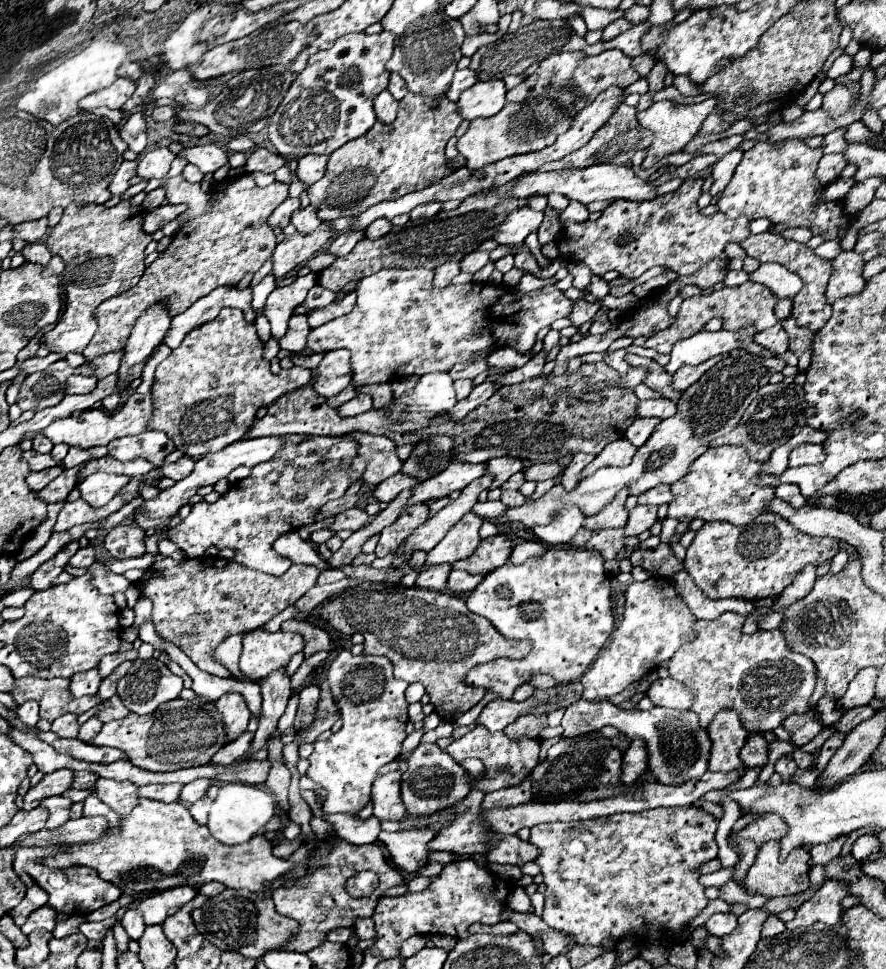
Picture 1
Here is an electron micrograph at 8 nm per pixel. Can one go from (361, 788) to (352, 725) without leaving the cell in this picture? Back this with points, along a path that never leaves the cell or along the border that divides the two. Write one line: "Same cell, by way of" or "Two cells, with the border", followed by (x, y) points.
Same cell, by way of (347, 757)

